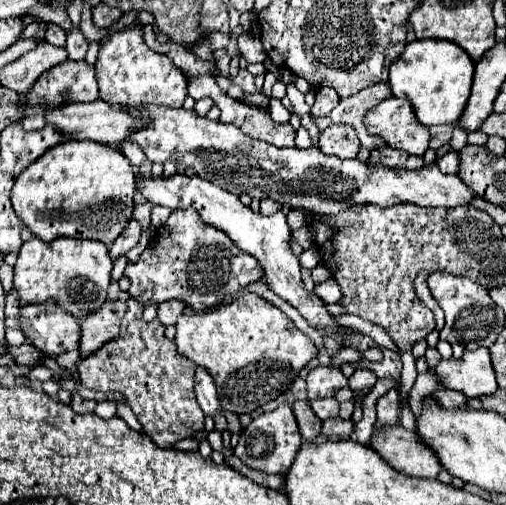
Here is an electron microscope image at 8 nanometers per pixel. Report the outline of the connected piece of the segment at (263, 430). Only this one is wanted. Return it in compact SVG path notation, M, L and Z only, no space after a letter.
M282 404L280 408L276 408L272 412L264 412L262 416L254 418L246 426L246 430L242 430L240 442L234 448L234 454L244 464L248 464L252 470L260 470L266 474L284 474L292 466L300 446L302 446L302 436L298 432L294 412L288 404Z

